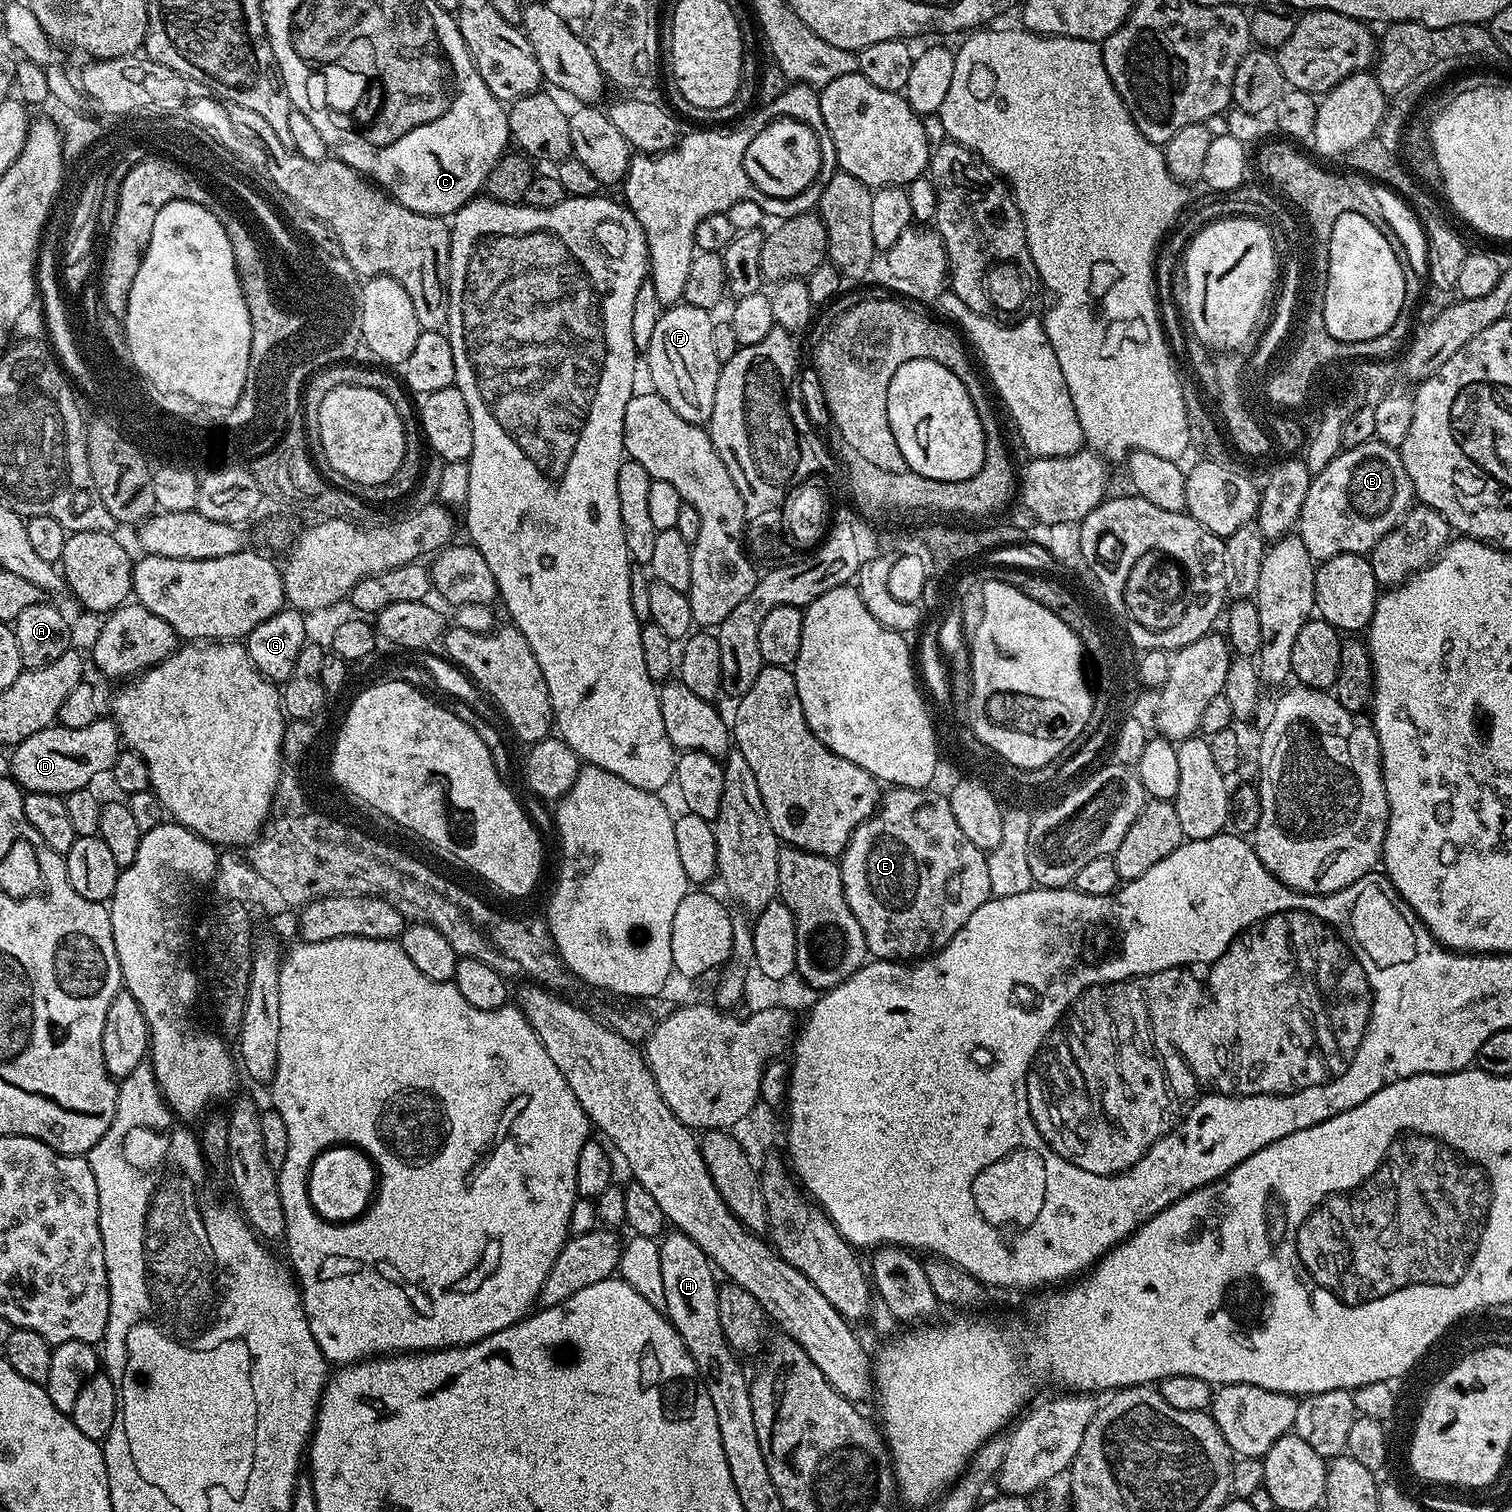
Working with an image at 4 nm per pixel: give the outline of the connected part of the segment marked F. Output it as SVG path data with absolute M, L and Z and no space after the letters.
M683 302L665 307L658 318L658 326L654 326L654 335L650 338L650 346L646 350L648 356L648 376L652 379L651 387L656 395L668 403L670 410L678 414L678 418L686 418L686 422L707 425L714 410L714 394L718 386L718 378L722 365L714 358L714 349L710 343L710 330L714 320L709 309L690 306Z

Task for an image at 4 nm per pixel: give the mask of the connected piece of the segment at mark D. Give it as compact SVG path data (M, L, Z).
M111 718L95 720L90 722L90 726L81 726L78 730L59 726L43 728L11 749L10 776L25 793L67 794L89 787L99 772L107 773L121 750L120 731L116 728L116 721Z

